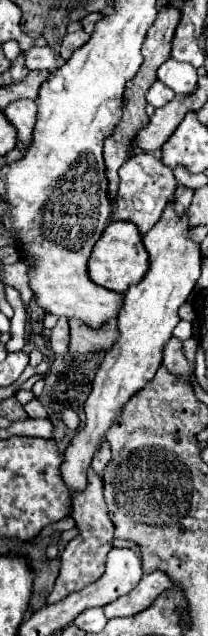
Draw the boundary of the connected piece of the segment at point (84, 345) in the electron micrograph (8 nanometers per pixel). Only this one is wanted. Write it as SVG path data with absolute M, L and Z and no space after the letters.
M77 318L69 320L71 326L71 346L69 350L75 354L91 354L91 352L107 352L113 348L113 344L119 338L117 322L109 320L105 326L99 330L89 328Z

